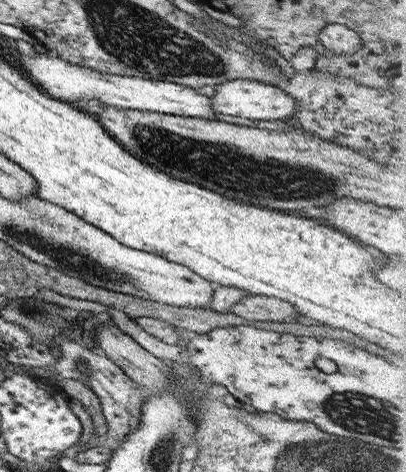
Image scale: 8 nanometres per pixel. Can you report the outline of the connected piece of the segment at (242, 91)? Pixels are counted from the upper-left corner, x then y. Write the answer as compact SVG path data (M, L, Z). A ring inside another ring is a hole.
M229 80L214 86L214 95L208 98L210 108L218 114L238 116L250 120L279 120L295 114L296 102L279 88L256 80Z

